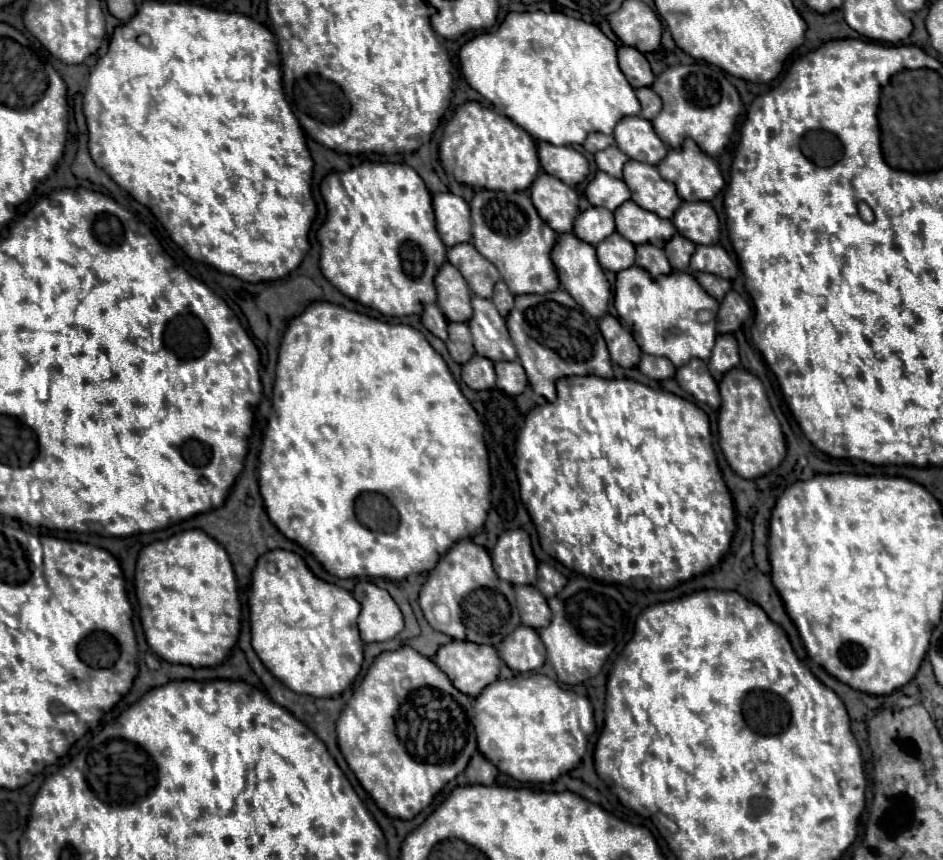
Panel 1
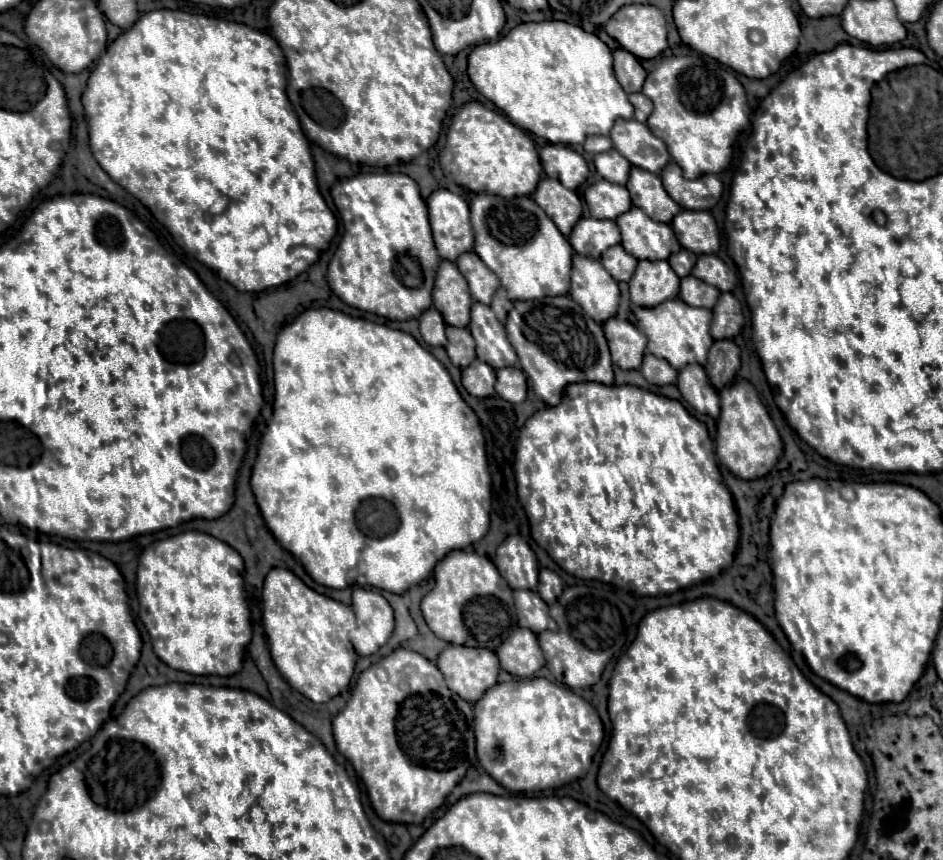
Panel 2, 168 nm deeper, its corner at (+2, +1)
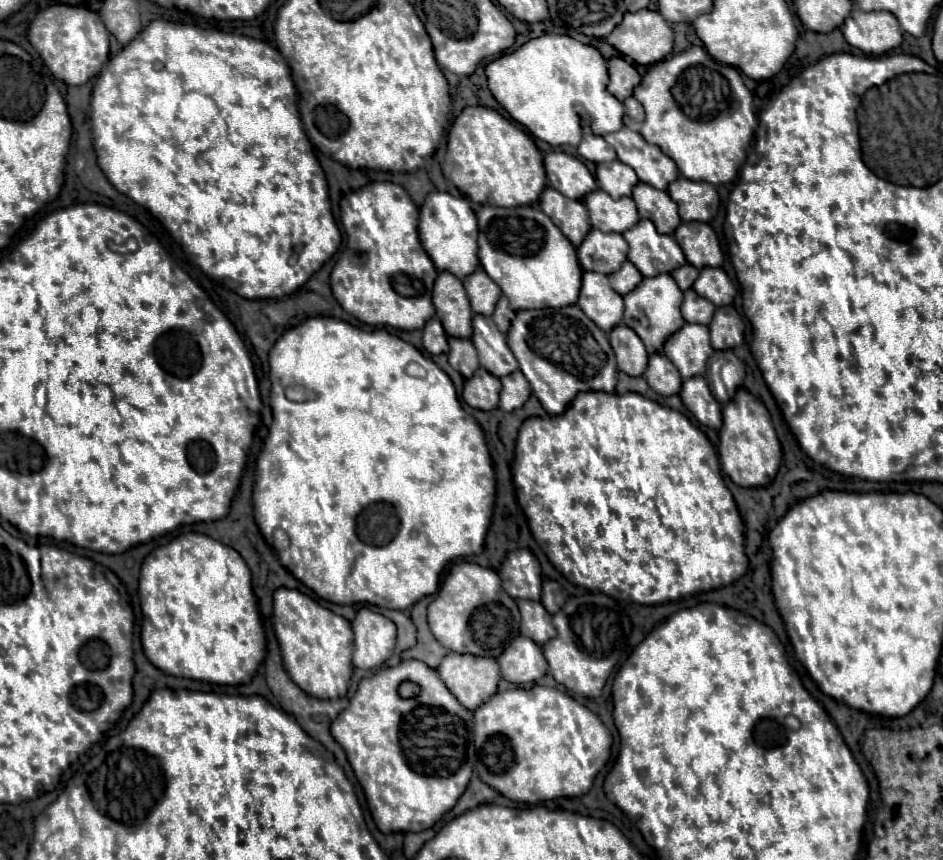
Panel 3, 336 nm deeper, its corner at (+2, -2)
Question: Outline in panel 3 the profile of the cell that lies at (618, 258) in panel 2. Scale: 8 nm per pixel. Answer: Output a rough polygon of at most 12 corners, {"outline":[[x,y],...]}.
{"outline":[[630,261],[610,277],[614,291],[630,293],[642,273]]}

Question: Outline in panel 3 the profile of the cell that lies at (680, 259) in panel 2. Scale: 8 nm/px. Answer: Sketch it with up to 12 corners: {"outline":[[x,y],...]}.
{"outline":[[694,265],[678,267],[672,271],[674,281],[682,291],[692,287],[698,277]]}

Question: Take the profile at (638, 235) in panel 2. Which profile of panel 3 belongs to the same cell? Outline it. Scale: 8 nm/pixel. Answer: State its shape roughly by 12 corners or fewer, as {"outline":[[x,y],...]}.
{"outline":[[640,219],[622,235],[644,277],[686,263],[676,239]]}

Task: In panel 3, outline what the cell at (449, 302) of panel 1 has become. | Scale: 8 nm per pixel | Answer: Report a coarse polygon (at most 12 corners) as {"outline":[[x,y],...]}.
{"outline":[[438,273],[432,303],[450,337],[470,337],[472,309],[456,275]]}

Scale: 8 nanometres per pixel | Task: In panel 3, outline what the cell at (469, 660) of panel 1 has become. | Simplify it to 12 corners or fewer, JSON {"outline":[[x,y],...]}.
{"outline":[[448,653],[440,679],[470,711],[496,693],[496,659]]}

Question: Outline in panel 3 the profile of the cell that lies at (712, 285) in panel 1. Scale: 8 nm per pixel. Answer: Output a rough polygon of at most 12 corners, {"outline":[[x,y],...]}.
{"outline":[[694,289],[684,291],[682,317],[708,325],[716,307]]}

